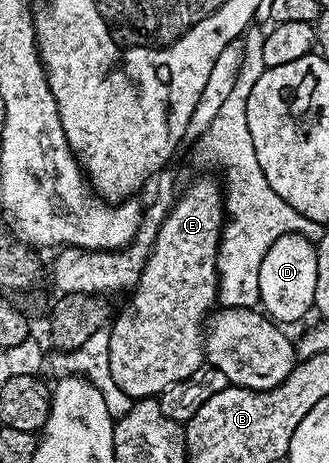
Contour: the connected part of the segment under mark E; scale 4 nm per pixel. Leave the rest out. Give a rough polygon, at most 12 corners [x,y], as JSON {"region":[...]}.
{"region":[[223,187],[166,215],[108,328],[116,385],[160,396],[205,363]]}

